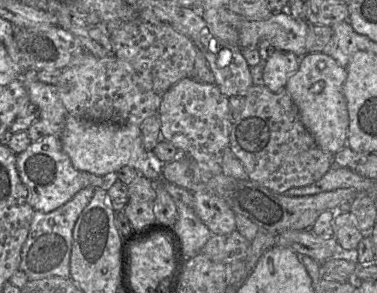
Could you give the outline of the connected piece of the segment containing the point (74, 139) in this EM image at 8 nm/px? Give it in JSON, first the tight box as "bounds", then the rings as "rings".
{"bounds":[60,114,165,186],"rings":[[[68,114],[60,141],[76,170],[101,176],[109,186],[118,180],[116,172],[124,166],[134,168],[152,182],[162,180],[161,168],[165,163],[155,162],[151,153],[145,151],[140,128],[136,125],[91,121]]]}

